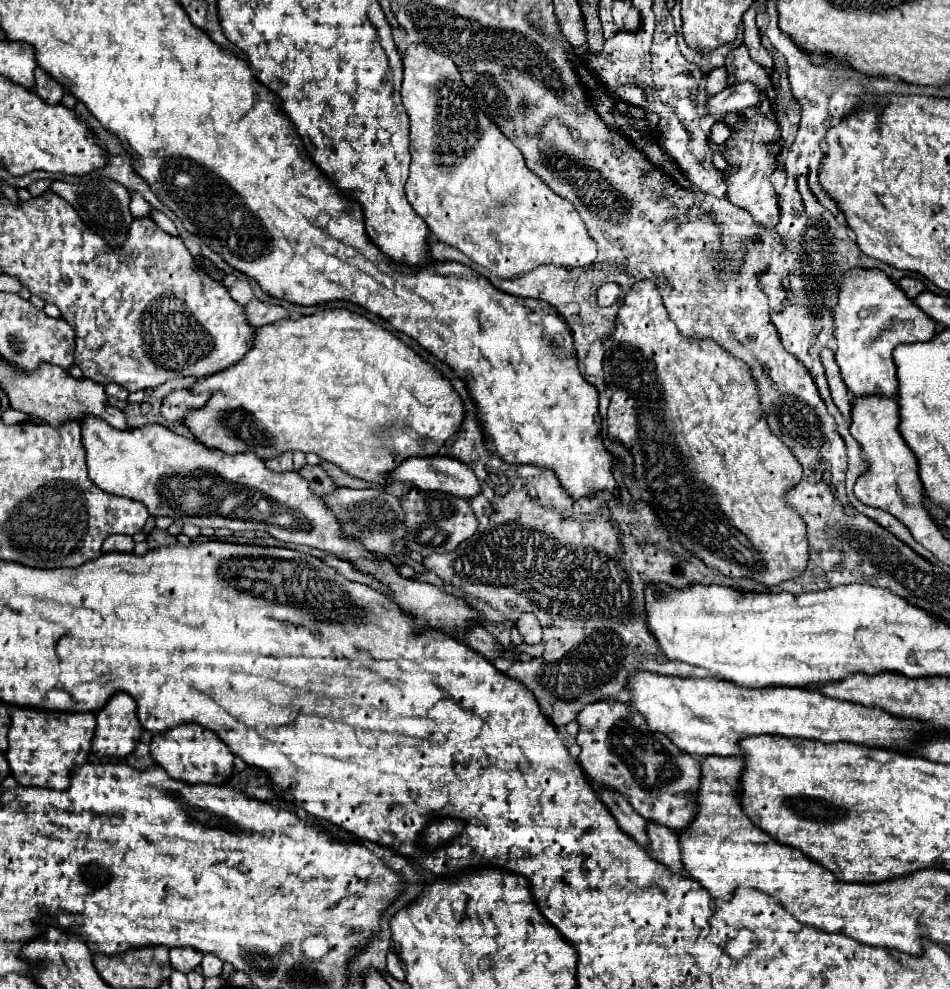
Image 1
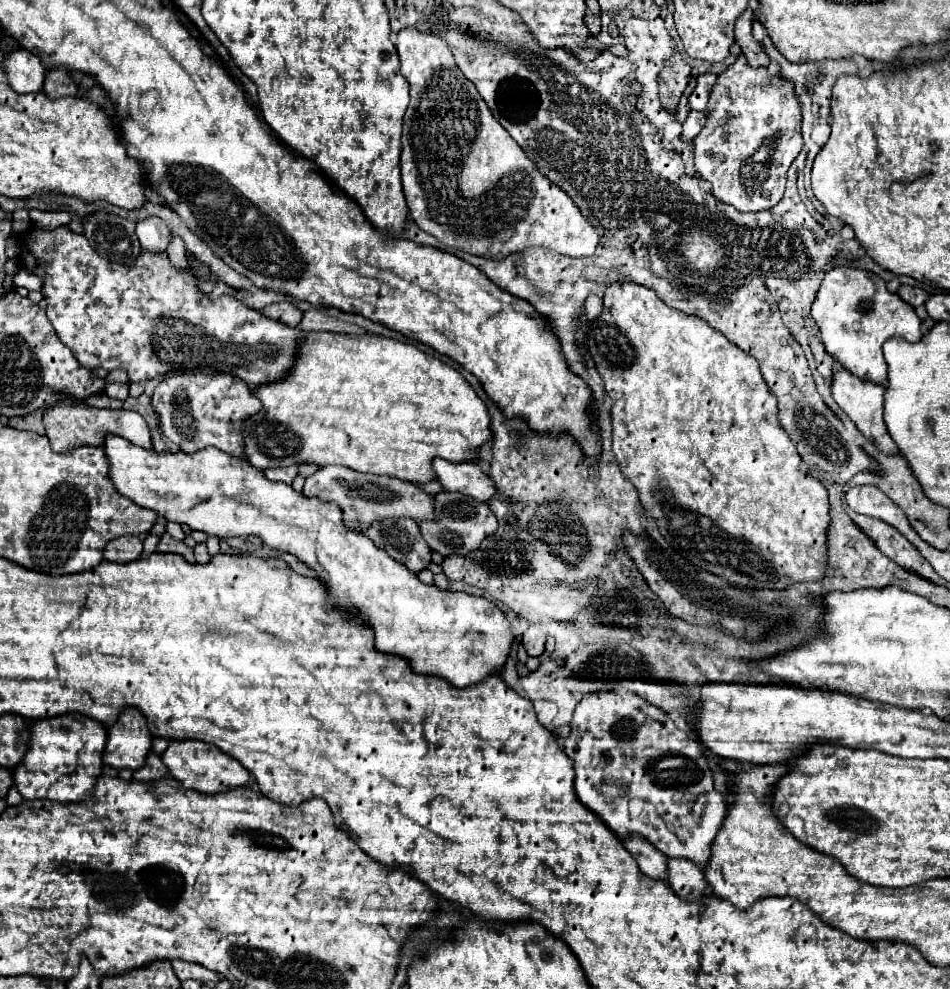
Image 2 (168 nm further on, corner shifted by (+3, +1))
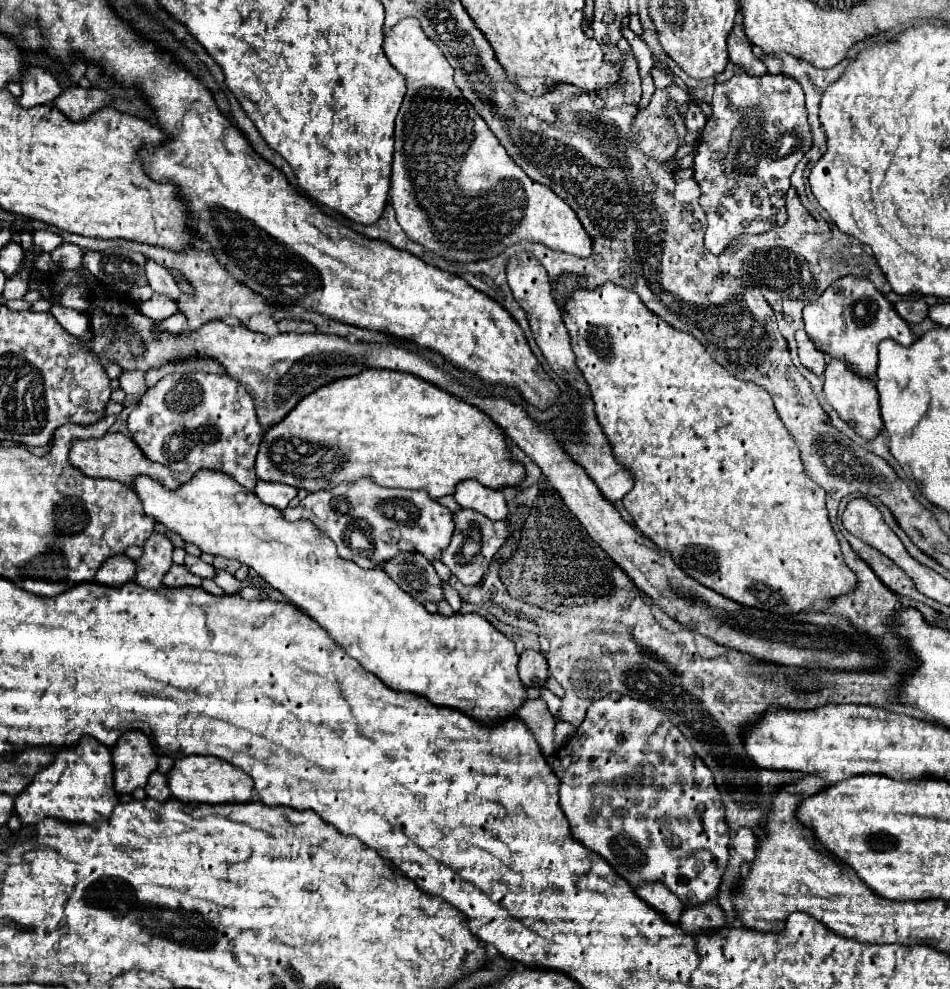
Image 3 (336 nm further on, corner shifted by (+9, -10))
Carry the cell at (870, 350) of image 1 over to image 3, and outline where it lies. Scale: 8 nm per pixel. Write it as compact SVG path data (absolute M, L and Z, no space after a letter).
M845 276L835 280L819 300L803 308L805 332L813 340L813 344L827 356L847 362L851 372L861 378L873 378L877 370L877 346L881 340L889 338L897 344L911 346L913 336L911 328L895 308L885 300L885 296L873 286L871 280Z

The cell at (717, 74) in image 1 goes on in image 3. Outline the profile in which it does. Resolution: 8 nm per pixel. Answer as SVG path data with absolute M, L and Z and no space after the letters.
M691 100L689 102L689 108L687 108L687 114L685 114L685 126L689 132L699 132L703 126L705 126L707 118L703 114L703 110Z

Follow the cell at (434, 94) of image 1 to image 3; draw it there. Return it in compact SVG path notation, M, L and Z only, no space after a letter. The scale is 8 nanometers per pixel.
M403 18L395 24L385 36L383 50L393 68L403 74L407 82L407 94L395 120L395 154L389 190L389 202L393 204L397 222L405 234L437 256L453 262L495 258L521 240L539 242L549 250L587 258L591 254L591 238L581 226L577 214L547 186L533 182L513 162L485 120L453 84L453 68L439 46L423 34L419 22L415 18Z

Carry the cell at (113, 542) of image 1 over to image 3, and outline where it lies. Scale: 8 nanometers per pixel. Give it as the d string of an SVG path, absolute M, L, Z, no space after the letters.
M115 554L107 558L107 562L103 562L95 576L95 582L107 586L121 586L123 582L131 580L135 580L135 560L125 554Z

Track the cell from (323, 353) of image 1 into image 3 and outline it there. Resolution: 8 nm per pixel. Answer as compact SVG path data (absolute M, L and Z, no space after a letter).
M363 370L363 372L355 374L355 378L337 378L335 382L329 382L327 386L321 386L319 390L311 392L307 398L301 398L299 404L295 406L295 410L291 410L291 414L287 414L287 418L283 418L275 426L267 428L267 432L263 434L263 440L259 444L259 454L255 460L255 474L259 480L283 482L283 484L289 484L295 488L305 488L307 492L331 490L333 486L337 486L341 482L357 482L363 476L371 476L379 486L427 490L429 496L433 500L437 500L445 494L453 494L455 484L461 480L467 480L467 478L473 478L493 490L499 490L503 486L515 486L523 480L525 470L521 464L511 462L507 448L505 448L505 432L479 408L475 408L467 402L461 402L459 398L451 398L451 394L447 394L447 390L439 390L439 386L431 386L431 382L423 382L423 378L411 378L411 374L399 374L397 370Z

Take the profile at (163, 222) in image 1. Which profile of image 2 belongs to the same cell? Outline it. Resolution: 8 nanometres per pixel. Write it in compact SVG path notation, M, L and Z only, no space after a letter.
M173 235L173 243L169 243L169 261L177 271L189 271L189 263L185 259L185 247L177 235Z

